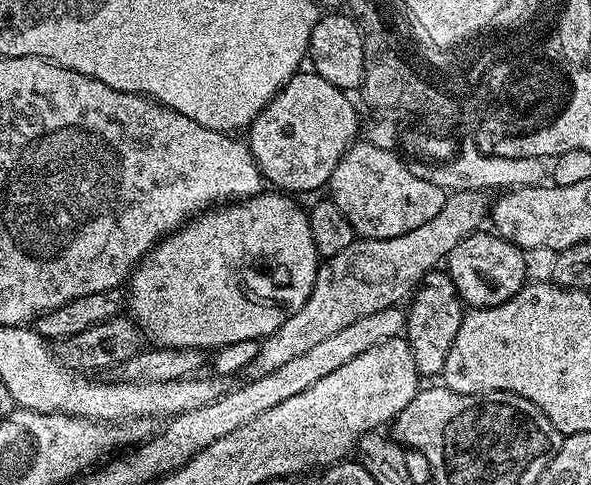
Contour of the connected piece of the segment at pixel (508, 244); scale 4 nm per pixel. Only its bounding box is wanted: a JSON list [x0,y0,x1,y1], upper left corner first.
[447,229,526,309]

